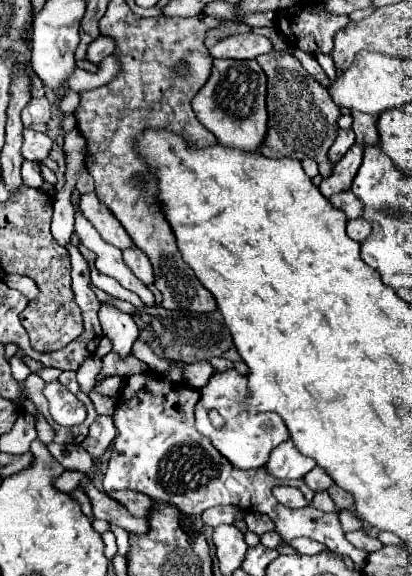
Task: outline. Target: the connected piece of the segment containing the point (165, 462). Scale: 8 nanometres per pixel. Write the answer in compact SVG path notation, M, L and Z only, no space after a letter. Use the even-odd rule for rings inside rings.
M142 372L142 374L132 374L126 378L124 388L116 400L116 408L112 414L114 426L116 426L116 438L112 444L112 454L108 460L108 470L104 474L104 490L136 490L136 492L146 492L150 498L165 500L176 506L186 515L201 515L206 508L212 506L238 506L240 510L246 512L260 512L266 514L274 524L278 534L282 536L284 542L290 542L298 536L312 538L316 542L326 544L330 552L336 550L352 550L354 546L344 538L344 530L338 522L336 512L318 512L308 504L306 508L300 510L290 510L282 506L274 494L272 486L276 486L276 478L268 474L266 468L252 468L252 470L240 470L234 468L214 446L212 442L202 436L196 426L194 426L194 406L200 400L200 390L190 388L186 384L172 384L158 376L156 372Z

